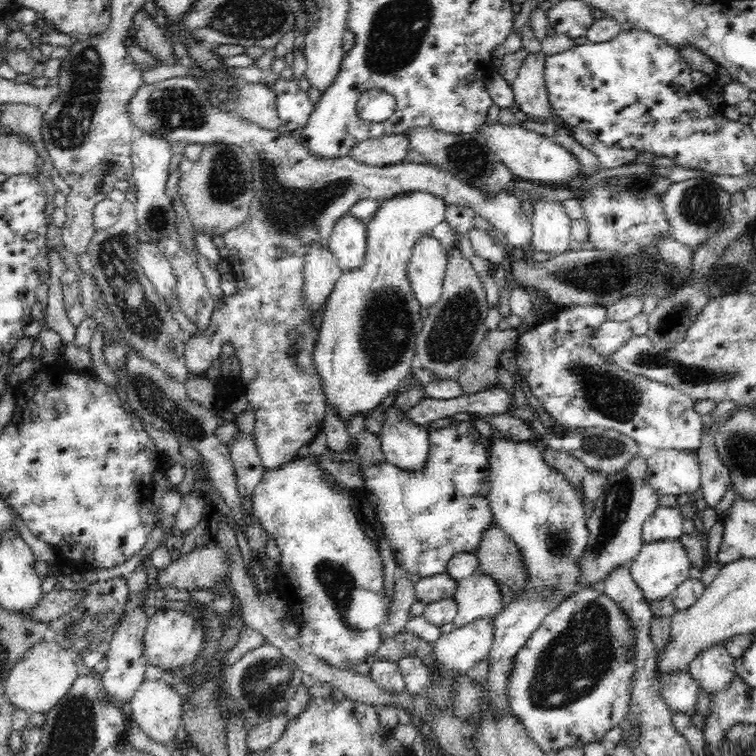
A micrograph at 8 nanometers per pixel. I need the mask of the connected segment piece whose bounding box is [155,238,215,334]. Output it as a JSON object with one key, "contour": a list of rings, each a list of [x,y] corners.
{"contour":[[[162,238],[155,243],[172,265],[175,279],[175,294],[181,311],[196,325],[195,334],[210,326],[215,300],[208,293],[204,276],[197,268],[194,256],[189,256],[174,238]]]}

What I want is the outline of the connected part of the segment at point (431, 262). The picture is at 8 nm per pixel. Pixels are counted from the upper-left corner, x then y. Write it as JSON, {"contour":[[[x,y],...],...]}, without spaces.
{"contour":[[[430,234],[418,238],[407,262],[407,282],[422,307],[429,309],[440,300],[447,264],[446,250],[437,239]]]}

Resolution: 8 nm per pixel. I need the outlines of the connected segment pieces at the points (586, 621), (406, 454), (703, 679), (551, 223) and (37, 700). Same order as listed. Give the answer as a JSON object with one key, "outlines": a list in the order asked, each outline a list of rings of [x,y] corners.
{"outlines":[[[[601,587],[578,589],[550,610],[514,659],[508,692],[510,713],[525,726],[526,732],[544,753],[600,743],[608,730],[624,725],[635,671],[633,646],[634,630],[630,620]]],[[[389,407],[384,418],[378,435],[386,461],[402,469],[421,469],[429,452],[426,426],[410,421],[401,407]]],[[[718,643],[697,654],[689,664],[691,678],[711,696],[722,692],[736,678],[735,659]]],[[[538,195],[531,218],[532,238],[530,248],[548,252],[553,257],[569,250],[571,222],[560,202],[548,202]]],[[[53,637],[42,639],[42,642],[36,643],[30,647],[30,650],[26,651],[26,654],[22,655],[21,659],[18,659],[14,663],[14,668],[10,672],[6,680],[6,698],[12,703],[15,708],[20,708],[34,713],[45,713],[48,712],[58,701],[68,693],[70,686],[74,684],[74,680],[78,678],[78,668],[75,661],[75,654],[70,649],[64,649],[58,642],[55,642]]]]}

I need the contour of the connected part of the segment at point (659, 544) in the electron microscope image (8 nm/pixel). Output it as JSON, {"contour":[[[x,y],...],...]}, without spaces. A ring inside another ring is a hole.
{"contour":[[[658,539],[646,543],[638,552],[638,556],[634,558],[634,562],[628,566],[630,575],[638,587],[644,591],[644,597],[648,602],[671,596],[685,580],[690,578],[692,567],[692,561],[680,539]]]}

